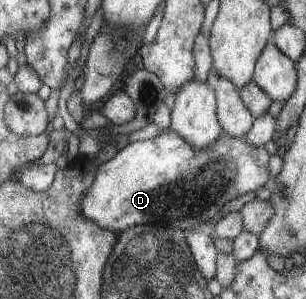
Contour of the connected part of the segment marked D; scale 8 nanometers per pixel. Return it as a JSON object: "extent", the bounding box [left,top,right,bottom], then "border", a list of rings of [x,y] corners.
{"extent":[81,130,269,234],"border":[[[164,130],[164,132],[161,132],[152,139],[130,142],[124,148],[118,150],[109,160],[102,162],[97,167],[93,183],[90,184],[90,187],[86,190],[84,197],[81,199],[81,212],[87,220],[93,221],[97,226],[101,226],[102,229],[113,231],[116,234],[134,224],[151,223],[162,223],[175,230],[188,231],[190,228],[194,227],[194,225],[205,224],[205,222],[207,222],[224,203],[230,201],[230,199],[235,198],[237,195],[245,194],[248,191],[255,191],[263,187],[268,179],[268,158],[269,154],[264,146],[250,145],[249,142],[244,139],[244,136],[234,137],[221,133],[220,139],[209,148],[196,149],[191,146],[189,142],[184,141],[175,131],[170,130],[168,133]]]}

